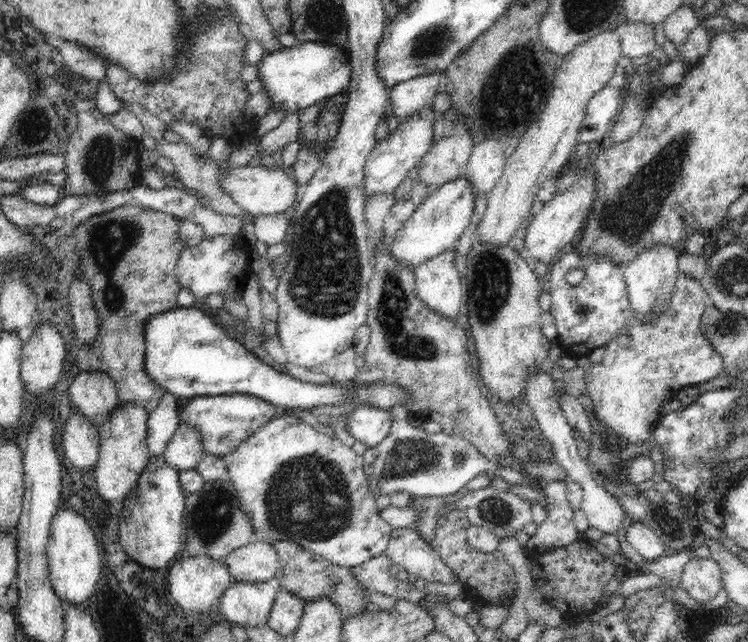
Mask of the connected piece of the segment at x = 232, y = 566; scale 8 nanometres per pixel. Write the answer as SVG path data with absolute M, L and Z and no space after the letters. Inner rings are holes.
M263 539L234 550L225 562L232 579L242 583L275 582L280 568L274 545Z

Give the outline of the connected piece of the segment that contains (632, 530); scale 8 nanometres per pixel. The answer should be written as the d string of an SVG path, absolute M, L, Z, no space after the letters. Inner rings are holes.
M633 521L633 523L625 529L626 541L632 546L641 557L646 559L646 562L658 559L666 546L662 544L662 540L652 530L652 527L644 524L642 521Z

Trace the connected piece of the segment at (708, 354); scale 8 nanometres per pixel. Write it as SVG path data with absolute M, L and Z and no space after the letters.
M678 272L674 289L676 292L672 294L668 310L660 318L653 320L651 314L648 314L644 320L637 316L630 316L618 334L607 342L602 361L593 363L590 368L585 369L585 390L592 399L592 409L596 420L599 420L606 428L610 428L612 430L610 434L616 434L616 438L620 440L624 438L628 444L648 444L655 422L662 414L660 406L664 401L676 398L677 392L687 386L712 380L723 371L722 356L714 351L712 344L700 328L700 319L707 307L707 292L700 281L680 272Z

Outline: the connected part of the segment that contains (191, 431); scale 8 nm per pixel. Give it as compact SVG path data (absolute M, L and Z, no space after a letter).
M182 422L163 452L164 460L178 471L194 470L205 454L200 433L195 426Z

